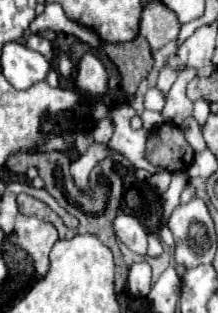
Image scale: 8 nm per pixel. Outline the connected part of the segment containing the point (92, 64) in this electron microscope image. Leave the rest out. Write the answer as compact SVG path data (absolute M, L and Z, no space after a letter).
M86 53L78 63L76 85L90 95L104 95L108 91L106 83L108 83L108 73L104 65L92 53Z

